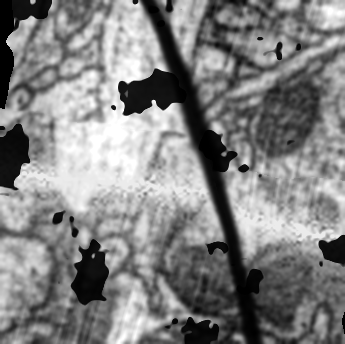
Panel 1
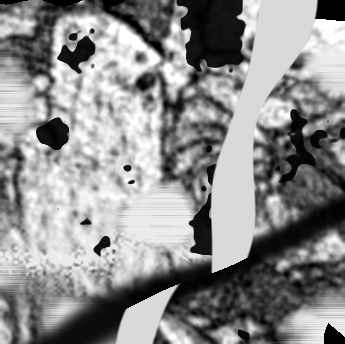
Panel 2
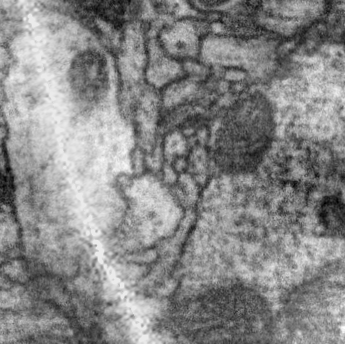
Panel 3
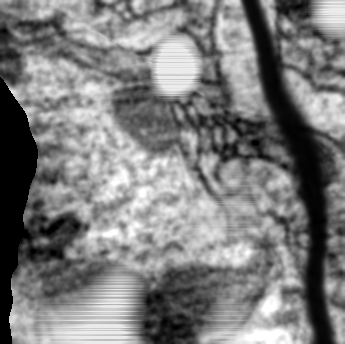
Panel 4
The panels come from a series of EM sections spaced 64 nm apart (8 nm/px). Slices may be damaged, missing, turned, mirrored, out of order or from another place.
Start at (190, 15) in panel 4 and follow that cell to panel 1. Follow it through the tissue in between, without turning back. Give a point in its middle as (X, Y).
(264, 48)

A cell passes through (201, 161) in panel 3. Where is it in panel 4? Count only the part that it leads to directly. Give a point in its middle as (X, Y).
(189, 134)

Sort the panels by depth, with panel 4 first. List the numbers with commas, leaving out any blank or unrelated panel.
4, 2, 1, 3

